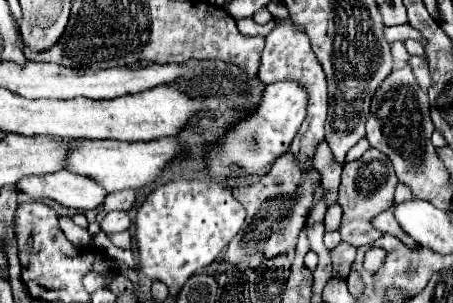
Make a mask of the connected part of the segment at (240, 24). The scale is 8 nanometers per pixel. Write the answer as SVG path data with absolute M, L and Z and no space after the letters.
M251 17L237 21L237 29L239 29L243 35L263 35L263 37L265 37L275 25L277 25L277 19L275 19L275 17L273 17L269 23L265 23L265 25L257 25Z

